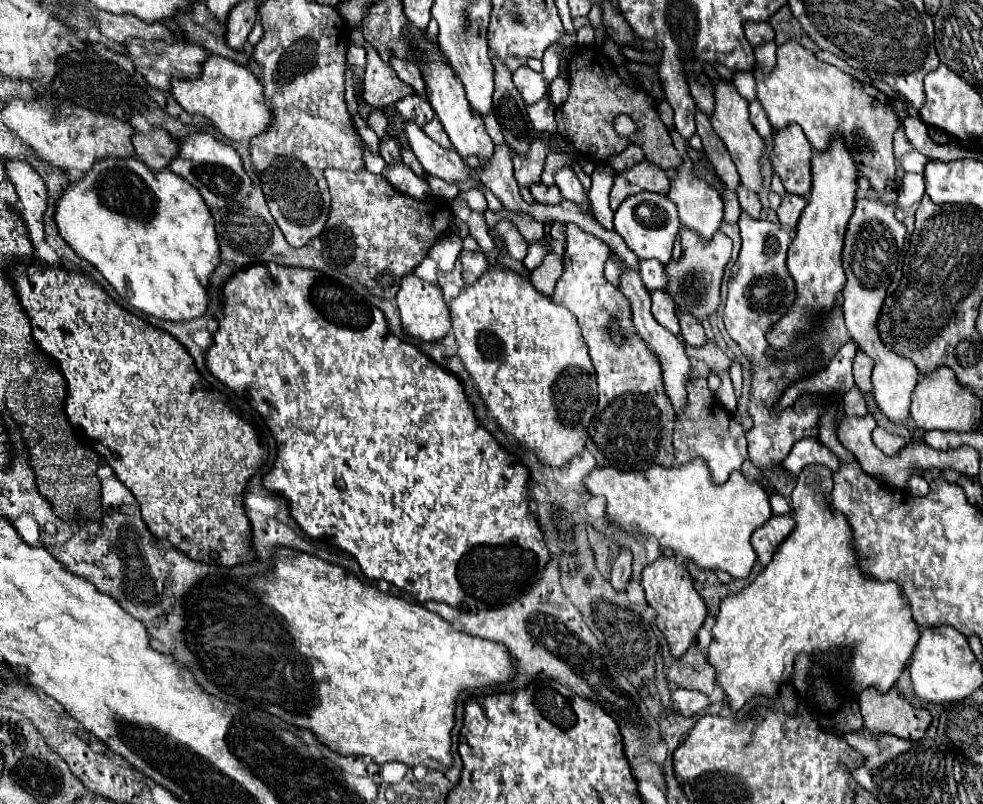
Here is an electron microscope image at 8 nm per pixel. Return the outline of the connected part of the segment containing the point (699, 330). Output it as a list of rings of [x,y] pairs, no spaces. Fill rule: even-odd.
[[[678,318],[680,320],[680,326],[682,326],[682,338],[686,344],[694,346],[694,348],[700,348],[706,344],[706,332],[704,332],[704,326],[700,322],[692,322],[692,318]]]

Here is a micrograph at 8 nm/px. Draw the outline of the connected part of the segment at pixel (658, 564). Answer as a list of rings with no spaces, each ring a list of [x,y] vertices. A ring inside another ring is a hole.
[[[660,556],[654,564],[644,568],[642,588],[646,592],[646,602],[656,610],[656,626],[664,634],[670,646],[670,654],[680,658],[694,644],[706,618],[706,606],[694,590],[686,566],[676,562],[676,556]]]

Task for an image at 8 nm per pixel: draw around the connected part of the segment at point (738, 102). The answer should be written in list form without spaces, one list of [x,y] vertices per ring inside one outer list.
[[[724,80],[714,82],[714,86],[716,86],[716,110],[710,116],[714,132],[726,144],[726,148],[728,148],[728,152],[730,152],[730,156],[732,156],[736,168],[738,168],[742,186],[748,188],[754,194],[760,194],[762,188],[764,188],[764,178],[762,178],[762,172],[760,172],[760,158],[766,150],[766,144],[764,144],[762,136],[756,132],[756,128],[750,122],[748,102],[736,92],[736,88],[730,82],[724,82]]]

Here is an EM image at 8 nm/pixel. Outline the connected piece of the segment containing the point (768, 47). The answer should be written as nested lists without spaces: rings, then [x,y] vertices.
[[[773,41],[754,48],[756,68],[761,68],[764,75],[768,75],[776,64],[776,50],[777,46]]]

